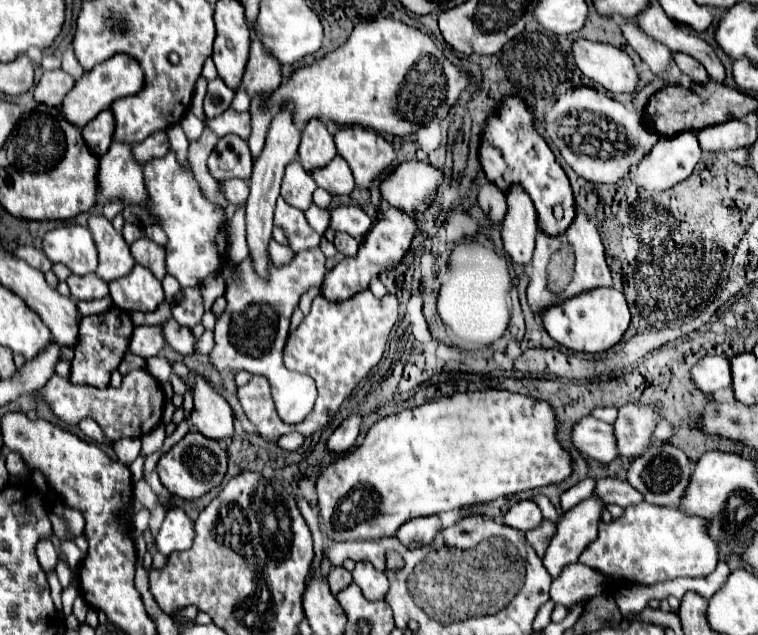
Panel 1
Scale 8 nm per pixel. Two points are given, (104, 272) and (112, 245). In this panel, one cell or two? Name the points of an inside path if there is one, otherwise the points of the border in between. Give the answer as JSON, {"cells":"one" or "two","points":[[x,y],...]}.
{"cells":"one","points":[[112,258]]}

